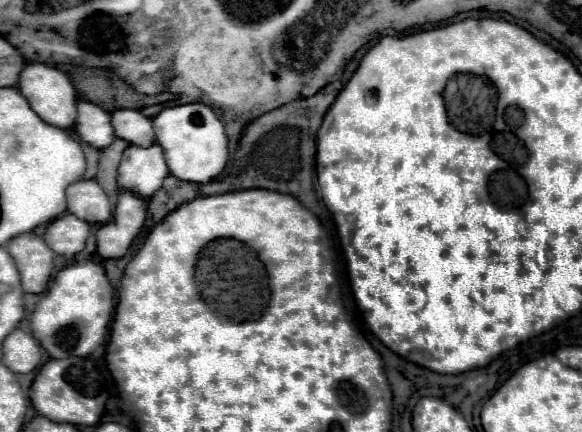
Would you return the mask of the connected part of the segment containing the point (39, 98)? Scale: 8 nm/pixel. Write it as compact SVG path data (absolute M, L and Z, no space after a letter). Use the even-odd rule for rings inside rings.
M28 63L20 73L18 89L28 99L30 107L46 123L52 123L54 127L60 129L70 129L76 123L76 91L64 71L56 67L48 67L44 63Z

